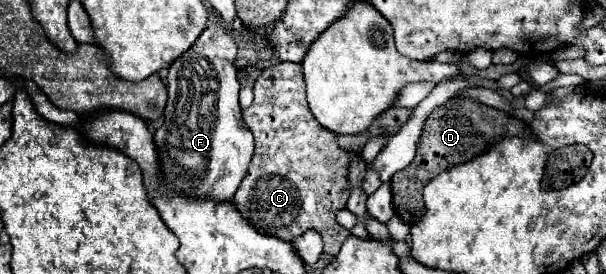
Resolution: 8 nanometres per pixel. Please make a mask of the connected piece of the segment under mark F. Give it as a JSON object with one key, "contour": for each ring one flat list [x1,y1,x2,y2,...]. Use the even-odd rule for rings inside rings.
{"contour":[[212,23,196,43,170,65,164,125,154,133,154,141,164,183,174,191,228,201,234,197,248,169,254,153,254,137,244,125,238,105,240,83,234,67,236,53,236,41,230,31,222,23]]}

